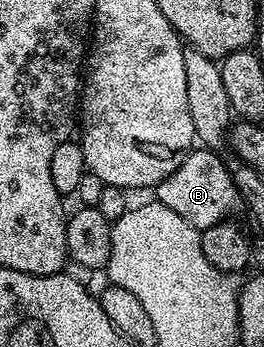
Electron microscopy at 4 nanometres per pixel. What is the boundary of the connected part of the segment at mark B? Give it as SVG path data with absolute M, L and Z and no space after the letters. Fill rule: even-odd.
M195 148L180 164L180 168L176 168L176 172L171 174L162 181L156 188L156 201L164 204L164 208L172 208L172 212L176 212L176 216L184 216L184 220L188 220L188 224L192 224L199 232L212 228L216 224L227 221L231 217L230 214L237 206L240 206L238 189L230 175L230 167L224 161L222 163L221 153L215 152L209 148Z

